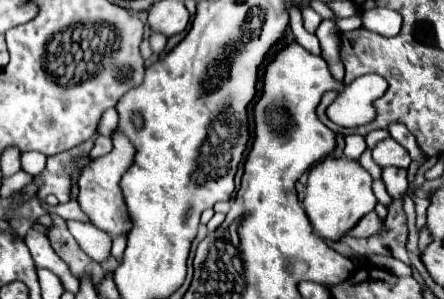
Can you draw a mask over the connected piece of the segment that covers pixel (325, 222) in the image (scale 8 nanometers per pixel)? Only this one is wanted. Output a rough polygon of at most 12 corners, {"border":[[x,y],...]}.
{"border":[[324,158],[308,172],[304,208],[320,238],[338,240],[372,212],[358,160]]}

